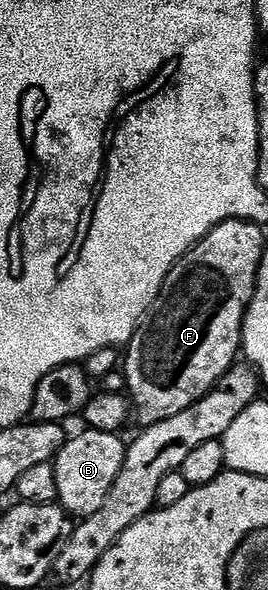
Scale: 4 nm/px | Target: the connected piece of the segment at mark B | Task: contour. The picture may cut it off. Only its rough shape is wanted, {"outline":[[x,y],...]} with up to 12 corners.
{"outline":[[84,428],[54,459],[58,502],[83,520],[102,508],[126,442]]}

